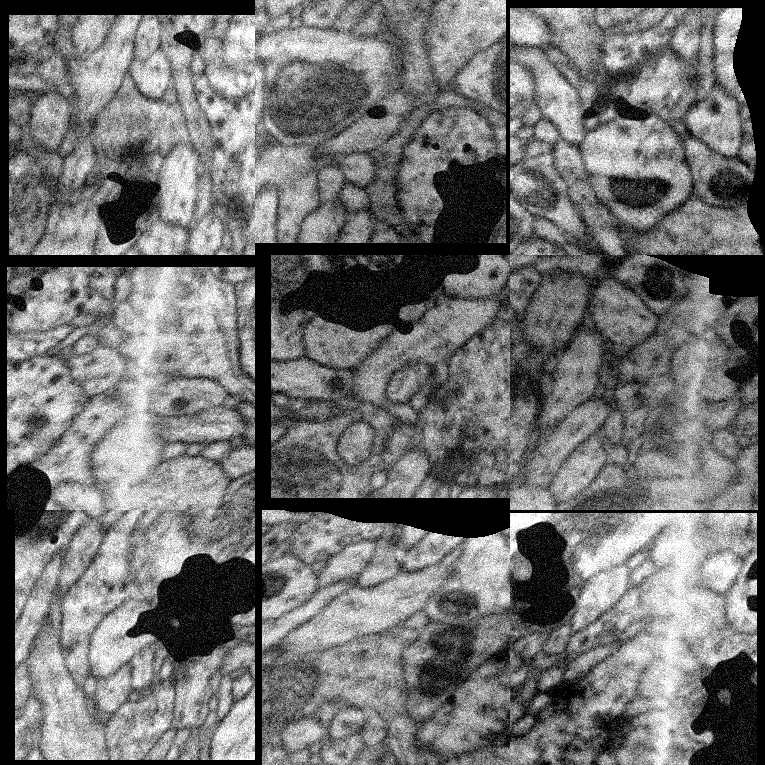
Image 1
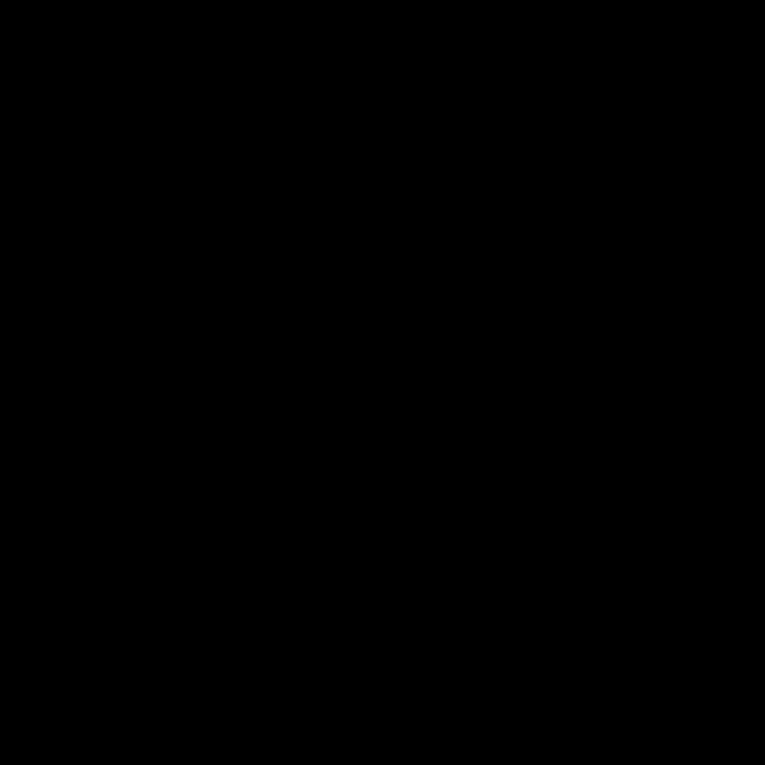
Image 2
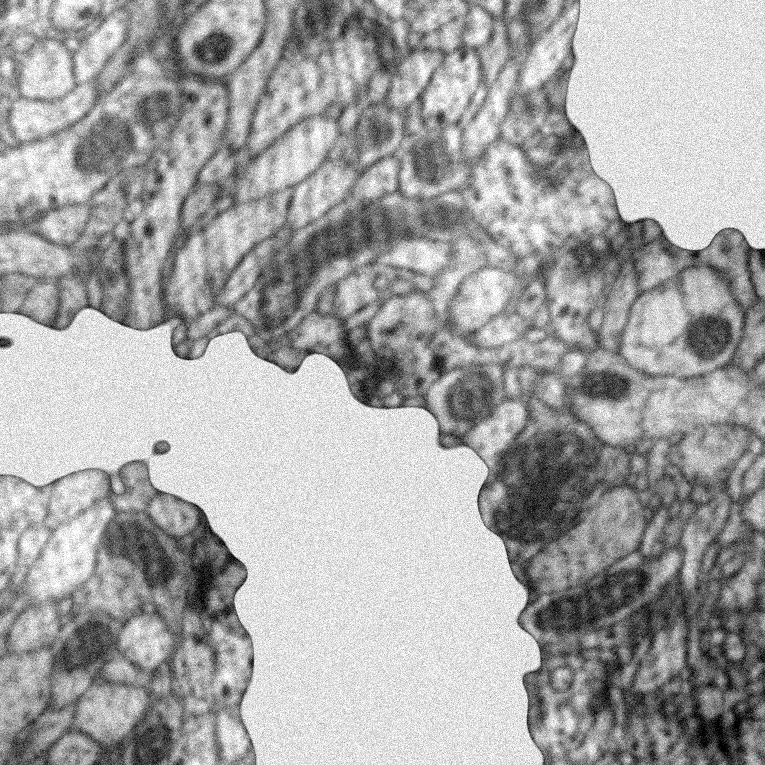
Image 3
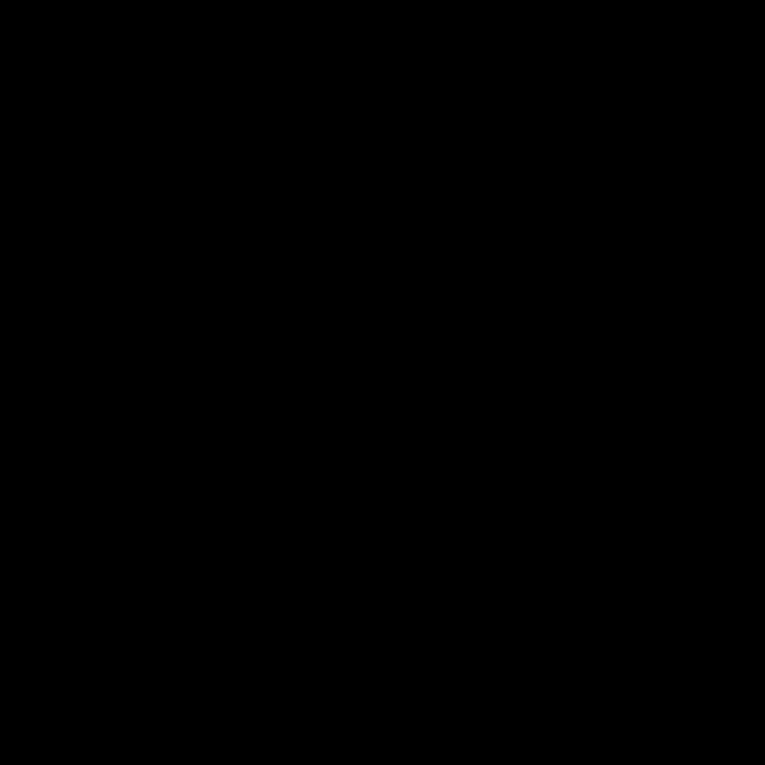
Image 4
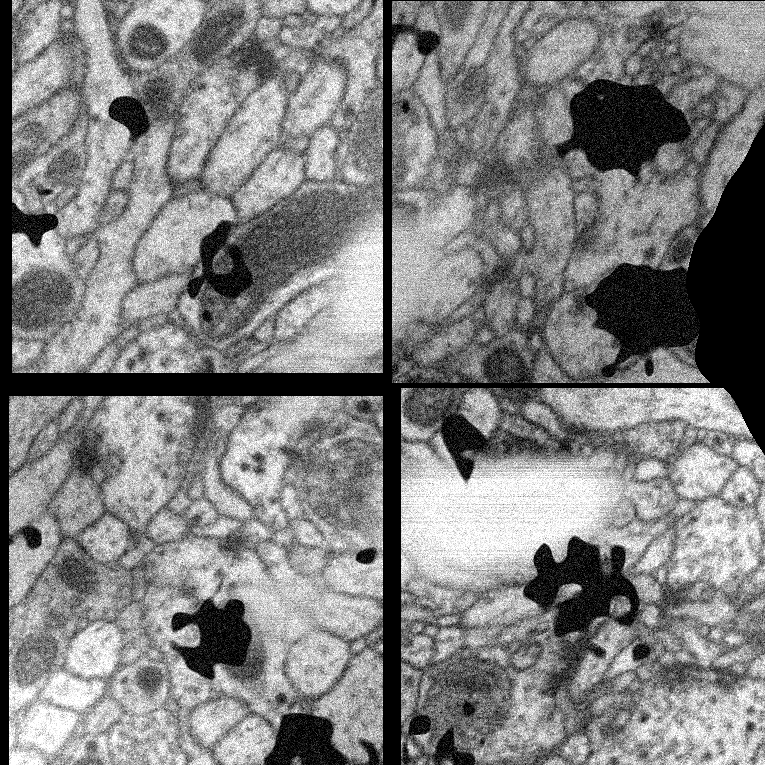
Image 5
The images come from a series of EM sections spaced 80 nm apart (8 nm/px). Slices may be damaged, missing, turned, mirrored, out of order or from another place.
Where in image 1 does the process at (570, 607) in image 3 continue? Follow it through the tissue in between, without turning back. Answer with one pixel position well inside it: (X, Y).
(447, 324)

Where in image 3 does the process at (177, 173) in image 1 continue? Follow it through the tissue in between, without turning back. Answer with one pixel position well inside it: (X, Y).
(143, 642)

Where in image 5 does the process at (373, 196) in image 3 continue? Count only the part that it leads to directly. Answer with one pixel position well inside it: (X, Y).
(321, 153)

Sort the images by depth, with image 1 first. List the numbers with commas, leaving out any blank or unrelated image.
1, 5, 3

